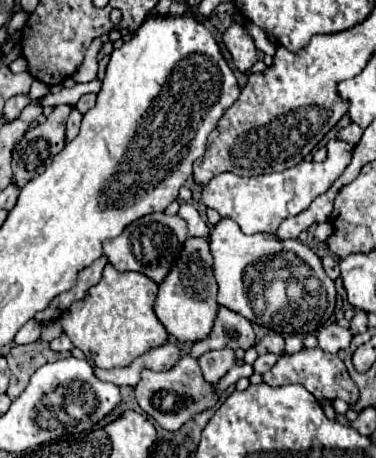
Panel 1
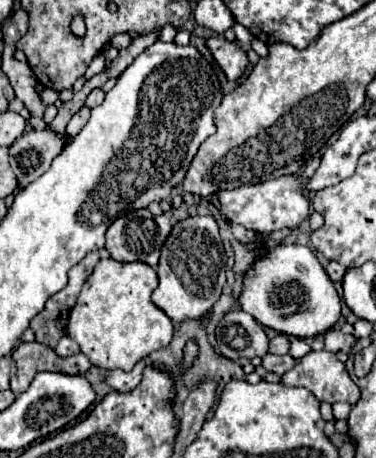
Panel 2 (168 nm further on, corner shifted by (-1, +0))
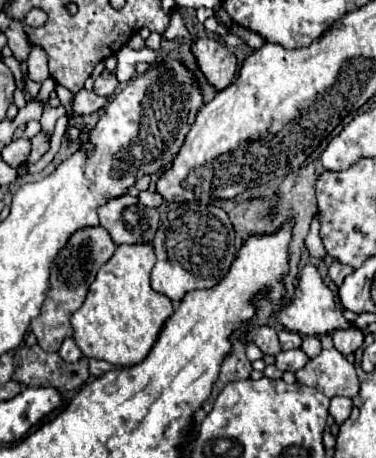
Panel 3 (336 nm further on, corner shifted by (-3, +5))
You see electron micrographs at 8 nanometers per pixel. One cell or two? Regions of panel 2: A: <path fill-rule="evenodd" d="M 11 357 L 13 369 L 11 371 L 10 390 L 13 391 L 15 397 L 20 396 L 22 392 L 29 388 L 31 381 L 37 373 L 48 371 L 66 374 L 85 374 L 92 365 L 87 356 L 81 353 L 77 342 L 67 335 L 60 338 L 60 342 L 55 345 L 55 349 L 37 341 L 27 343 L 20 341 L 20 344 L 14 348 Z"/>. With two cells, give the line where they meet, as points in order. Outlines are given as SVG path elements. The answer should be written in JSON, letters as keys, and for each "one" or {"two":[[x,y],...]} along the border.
{"A":{"two":[[54,349],[62,356],[80,351]]}}

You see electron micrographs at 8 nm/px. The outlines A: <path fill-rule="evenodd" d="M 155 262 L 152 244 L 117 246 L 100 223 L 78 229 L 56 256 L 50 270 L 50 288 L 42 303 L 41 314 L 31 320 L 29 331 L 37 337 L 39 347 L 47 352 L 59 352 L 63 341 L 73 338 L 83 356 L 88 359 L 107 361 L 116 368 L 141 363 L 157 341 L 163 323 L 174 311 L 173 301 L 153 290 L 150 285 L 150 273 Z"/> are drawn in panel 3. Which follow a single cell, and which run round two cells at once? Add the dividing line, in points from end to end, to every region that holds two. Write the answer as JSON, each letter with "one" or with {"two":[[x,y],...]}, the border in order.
{"A":{"two":[[118,246],[98,269],[83,302],[70,317],[72,337]]}}

